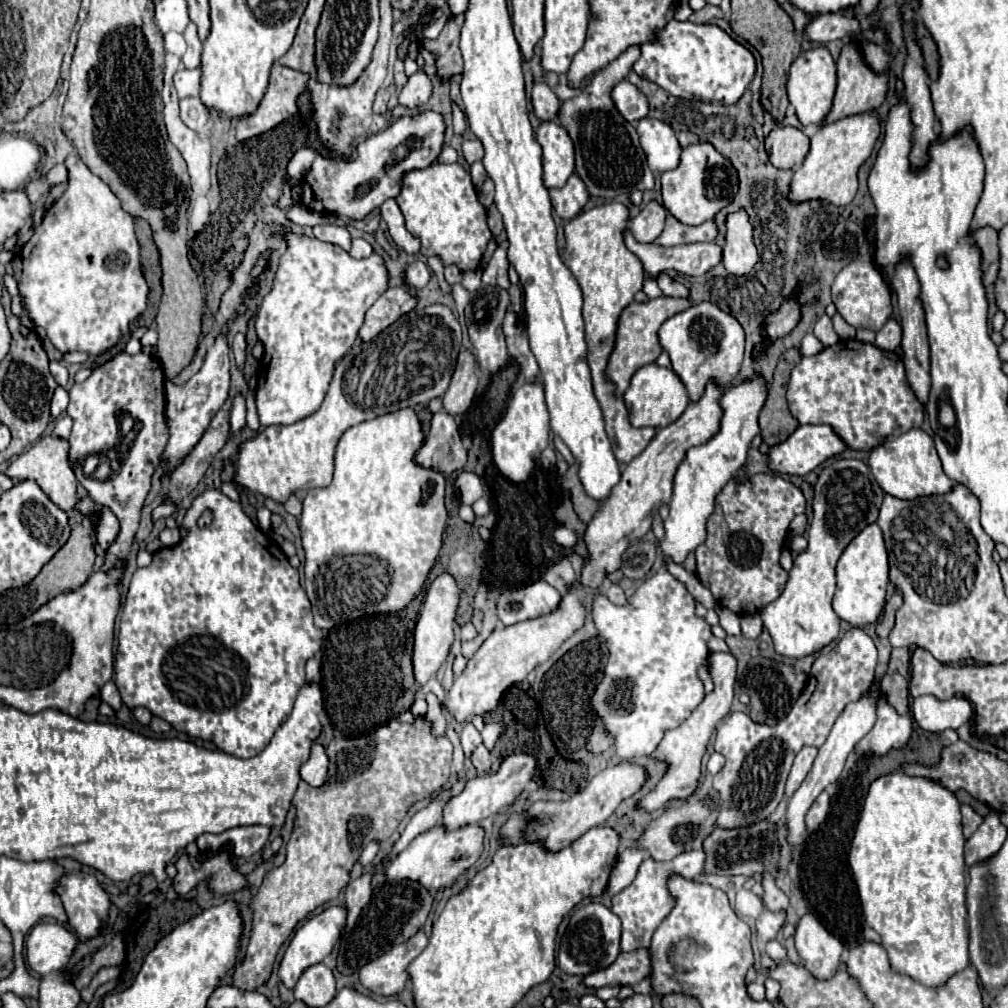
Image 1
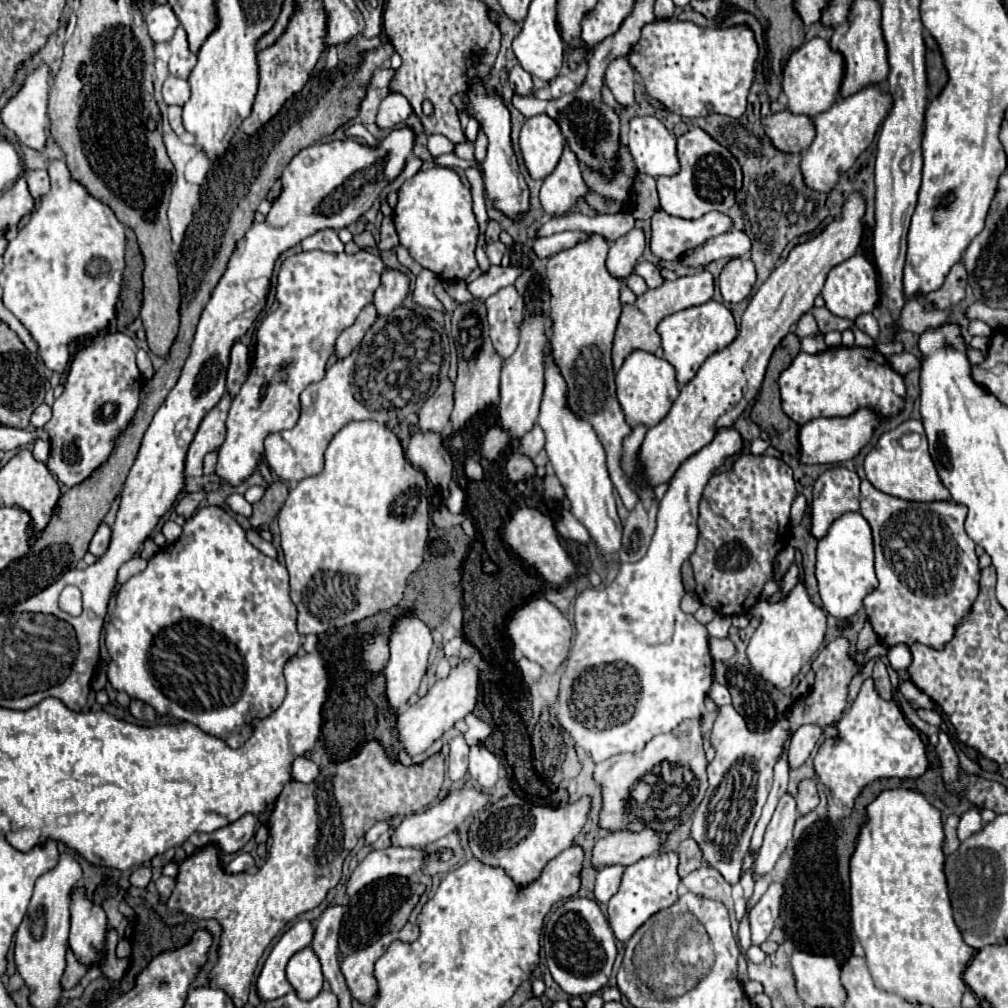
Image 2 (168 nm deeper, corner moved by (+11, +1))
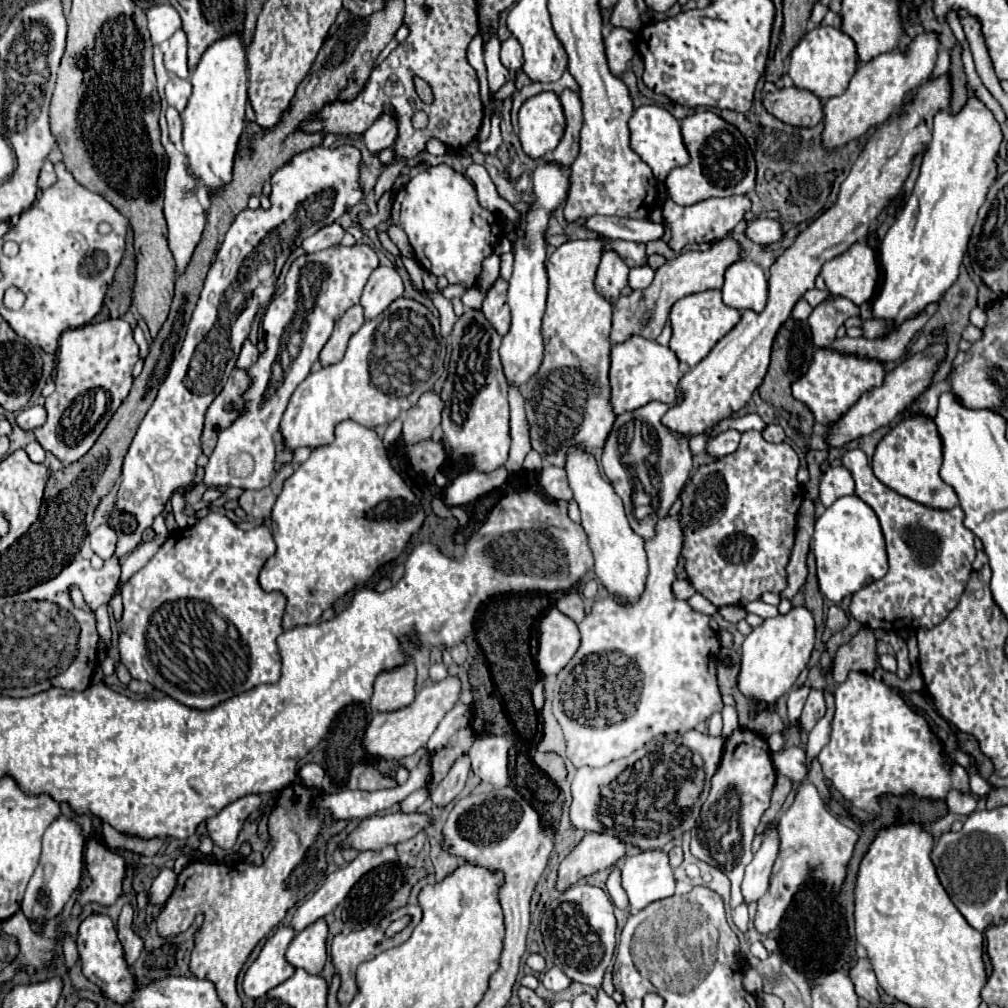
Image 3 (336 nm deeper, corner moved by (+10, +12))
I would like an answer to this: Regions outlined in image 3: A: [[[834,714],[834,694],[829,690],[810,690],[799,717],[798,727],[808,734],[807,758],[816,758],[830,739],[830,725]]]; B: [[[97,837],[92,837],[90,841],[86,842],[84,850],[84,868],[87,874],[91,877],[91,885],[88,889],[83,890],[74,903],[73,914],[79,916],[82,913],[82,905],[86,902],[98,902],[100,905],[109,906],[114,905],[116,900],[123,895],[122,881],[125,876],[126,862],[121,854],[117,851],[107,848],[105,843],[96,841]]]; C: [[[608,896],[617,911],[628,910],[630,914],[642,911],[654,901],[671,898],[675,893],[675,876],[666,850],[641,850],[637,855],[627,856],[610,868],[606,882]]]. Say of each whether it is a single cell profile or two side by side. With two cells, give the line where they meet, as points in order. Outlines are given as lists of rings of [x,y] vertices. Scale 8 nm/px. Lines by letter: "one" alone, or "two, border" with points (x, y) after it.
A: two, border (827, 690), (824, 693), (827, 709), (808, 733)
B: one
C: two, border (619, 864), (620, 885), (626, 895), (629, 910)

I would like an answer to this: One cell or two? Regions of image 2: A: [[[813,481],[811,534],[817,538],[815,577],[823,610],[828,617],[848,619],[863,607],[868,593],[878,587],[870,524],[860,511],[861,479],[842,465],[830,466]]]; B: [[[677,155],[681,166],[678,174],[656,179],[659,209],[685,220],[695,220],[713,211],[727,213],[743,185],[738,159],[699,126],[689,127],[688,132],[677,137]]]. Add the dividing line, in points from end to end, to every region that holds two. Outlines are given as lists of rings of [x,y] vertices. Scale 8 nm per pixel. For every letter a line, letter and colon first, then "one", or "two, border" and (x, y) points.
A: two, border (859, 511), (843, 513), (817, 539)
B: one

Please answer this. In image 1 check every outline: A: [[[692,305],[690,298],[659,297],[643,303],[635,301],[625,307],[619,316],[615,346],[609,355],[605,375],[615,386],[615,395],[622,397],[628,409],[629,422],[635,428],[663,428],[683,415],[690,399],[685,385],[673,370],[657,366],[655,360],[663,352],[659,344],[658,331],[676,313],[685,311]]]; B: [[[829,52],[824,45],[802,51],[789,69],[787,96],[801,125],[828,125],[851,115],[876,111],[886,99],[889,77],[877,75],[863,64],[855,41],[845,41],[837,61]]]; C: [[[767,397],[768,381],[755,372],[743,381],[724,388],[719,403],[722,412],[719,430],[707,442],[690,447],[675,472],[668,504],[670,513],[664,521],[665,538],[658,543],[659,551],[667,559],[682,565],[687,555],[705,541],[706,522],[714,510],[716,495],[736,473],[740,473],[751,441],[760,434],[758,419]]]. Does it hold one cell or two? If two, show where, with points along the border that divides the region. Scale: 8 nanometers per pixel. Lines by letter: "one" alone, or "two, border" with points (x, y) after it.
A: two, border (654, 362), (645, 364), (630, 378), (629, 384), (622, 396)
B: two, border (836, 61), (836, 85), (832, 104), (821, 124)
C: one

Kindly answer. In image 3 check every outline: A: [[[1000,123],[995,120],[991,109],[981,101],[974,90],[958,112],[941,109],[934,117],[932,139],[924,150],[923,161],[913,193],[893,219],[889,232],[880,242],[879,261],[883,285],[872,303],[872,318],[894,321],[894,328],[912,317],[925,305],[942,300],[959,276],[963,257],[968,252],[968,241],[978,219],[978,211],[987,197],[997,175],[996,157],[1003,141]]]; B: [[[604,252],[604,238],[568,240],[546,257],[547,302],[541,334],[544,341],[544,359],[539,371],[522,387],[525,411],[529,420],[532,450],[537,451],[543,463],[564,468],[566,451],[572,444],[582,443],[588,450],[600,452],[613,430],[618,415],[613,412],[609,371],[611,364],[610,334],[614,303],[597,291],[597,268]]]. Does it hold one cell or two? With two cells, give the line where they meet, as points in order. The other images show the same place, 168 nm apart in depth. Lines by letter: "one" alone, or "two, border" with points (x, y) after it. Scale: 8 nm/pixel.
A: one
B: one

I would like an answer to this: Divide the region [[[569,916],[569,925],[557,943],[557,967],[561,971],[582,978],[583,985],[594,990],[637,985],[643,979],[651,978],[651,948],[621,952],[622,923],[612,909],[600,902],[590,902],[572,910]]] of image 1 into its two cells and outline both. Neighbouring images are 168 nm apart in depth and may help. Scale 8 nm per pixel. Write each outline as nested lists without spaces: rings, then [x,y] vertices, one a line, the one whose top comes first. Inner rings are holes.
[[[599,902],[577,907],[569,915],[569,925],[557,943],[557,967],[569,975],[582,978],[595,971],[605,970],[617,960],[622,923],[619,917]]]
[[[651,948],[619,952],[617,960],[609,967],[583,976],[582,983],[585,987],[594,990],[602,987],[637,985],[643,979],[651,978],[652,959]]]

